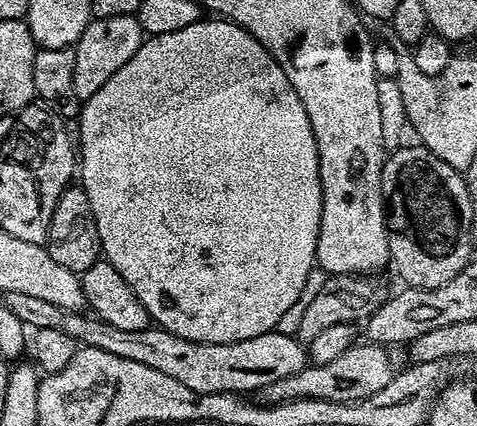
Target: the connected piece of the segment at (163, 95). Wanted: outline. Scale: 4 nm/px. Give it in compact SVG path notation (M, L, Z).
M203 19L192 23L192 27L183 27L180 31L168 31L168 35L147 36L142 46L136 51L136 55L132 55L132 59L128 59L128 63L124 63L124 67L120 67L120 71L116 71L116 75L112 75L112 79L108 79L108 83L104 83L100 91L96 91L96 95L81 102L80 112L76 118L76 124L78 124L76 145L80 150L80 184L82 190L88 195L88 203L92 203L92 215L96 215L96 231L100 235L102 244L101 256L110 261L112 267L120 271L120 275L124 275L128 287L136 291L136 299L144 303L151 322L159 329L172 331L172 335L180 335L180 339L192 339L196 343L236 343L240 339L252 339L256 335L277 330L280 315L284 315L284 311L288 311L288 307L296 303L304 283L308 283L308 271L315 269L318 255L318 236L322 218L322 184L318 174L318 144L312 135L312 123L308 119L308 111L304 111L304 103L300 103L300 95L296 95L292 83L288 83L288 75L280 67L280 63L276 63L276 59L272 59L269 51L239 25L233 25L229 19L210 20L214 21Z

